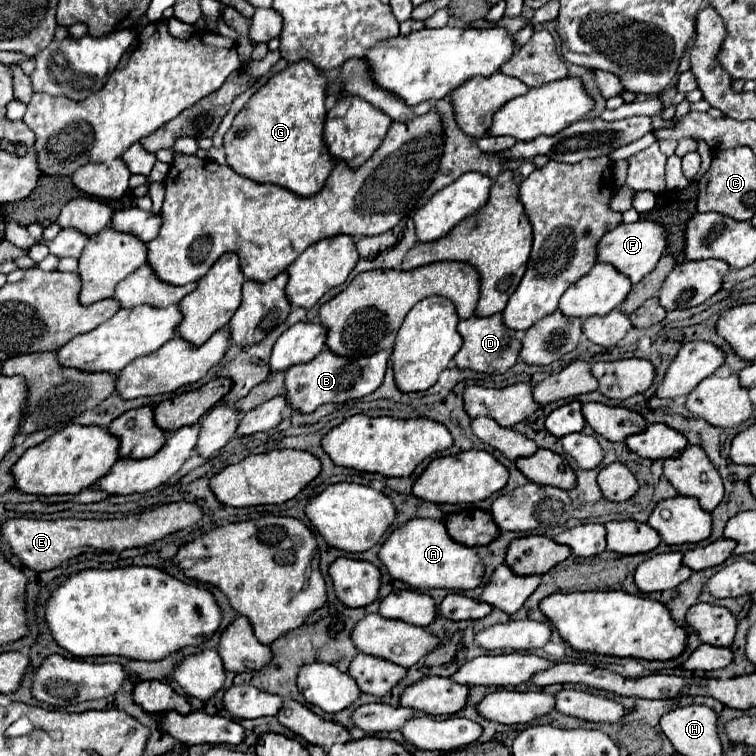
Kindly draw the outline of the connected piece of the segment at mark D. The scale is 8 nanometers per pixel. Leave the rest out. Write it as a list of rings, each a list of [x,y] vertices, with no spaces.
[[[501,313],[489,315],[489,317],[469,317],[459,321],[457,331],[463,337],[463,347],[459,349],[459,353],[453,357],[455,367],[457,369],[473,369],[473,371],[481,371],[487,375],[497,375],[497,373],[505,373],[509,367],[513,367],[519,359],[519,351],[521,351],[521,335],[509,327],[505,327]]]

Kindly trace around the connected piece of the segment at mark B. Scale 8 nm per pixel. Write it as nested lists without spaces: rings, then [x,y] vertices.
[[[325,349],[313,361],[295,365],[285,373],[285,399],[299,413],[313,413],[319,405],[325,403],[345,403],[351,399],[361,399],[373,393],[383,383],[387,359],[389,351],[379,351],[375,355],[359,359],[347,359]]]

